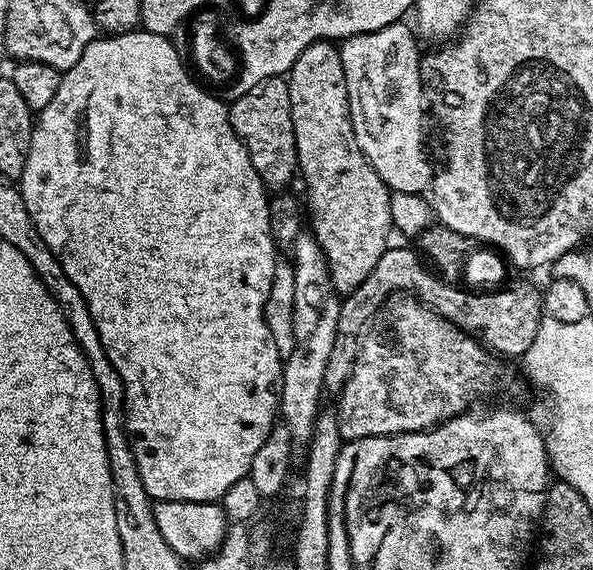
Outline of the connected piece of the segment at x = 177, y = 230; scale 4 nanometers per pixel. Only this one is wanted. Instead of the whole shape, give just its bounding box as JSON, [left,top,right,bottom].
[20,28,283,502]

